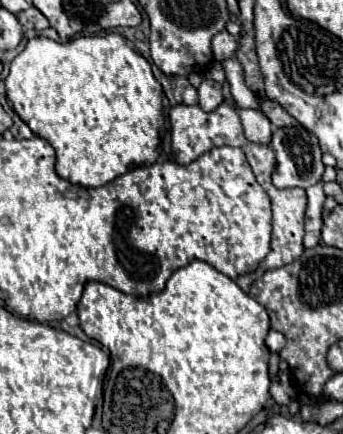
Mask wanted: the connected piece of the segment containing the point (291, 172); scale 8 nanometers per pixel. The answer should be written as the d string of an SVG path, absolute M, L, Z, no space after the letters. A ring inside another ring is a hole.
M297 127L297 129L277 129L273 133L271 147L277 157L277 167L273 173L273 185L283 189L283 187L301 187L307 189L321 181L325 165L321 163L321 149L319 141L315 135L311 135L307 129Z

